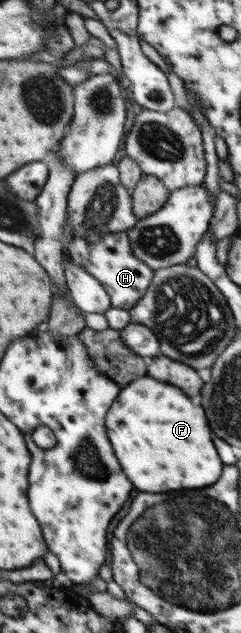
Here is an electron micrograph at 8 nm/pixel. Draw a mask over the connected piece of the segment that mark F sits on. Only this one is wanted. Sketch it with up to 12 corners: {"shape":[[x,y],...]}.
{"shape":[[130,380],[105,425],[140,491],[221,477],[204,409]]}

